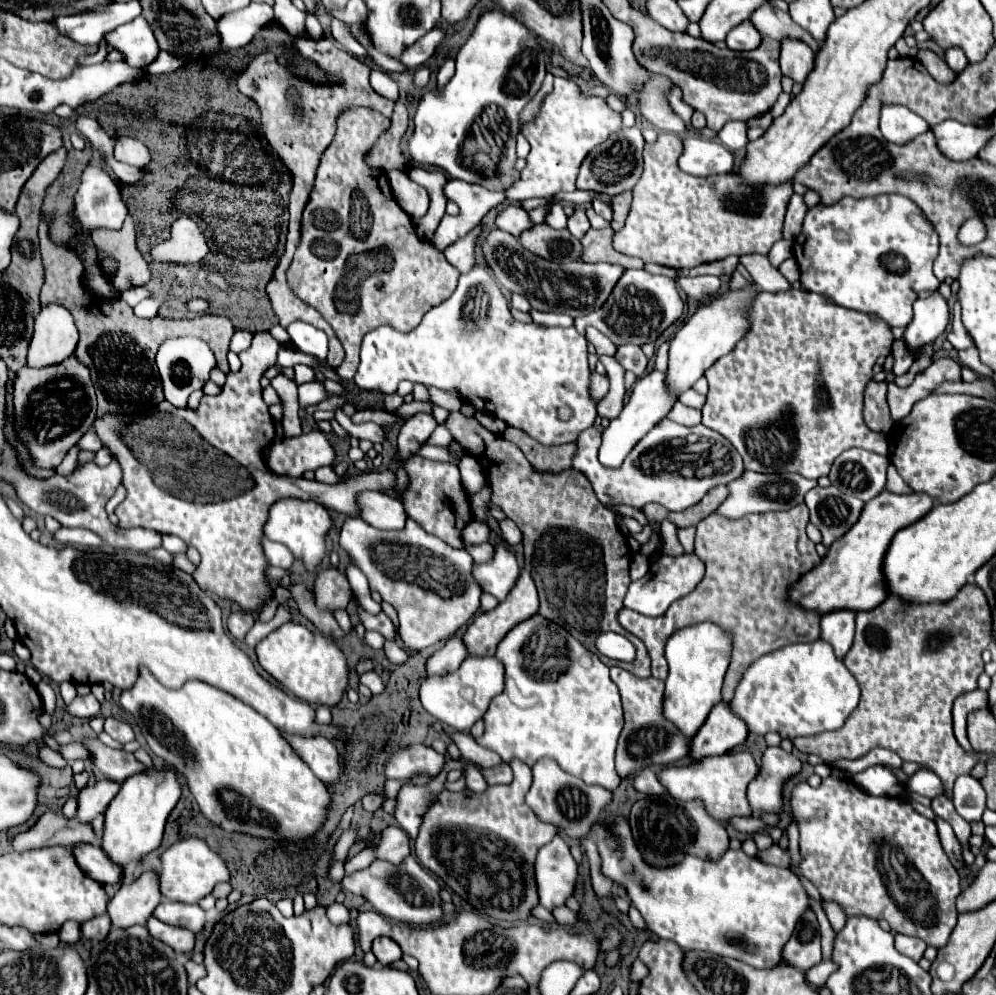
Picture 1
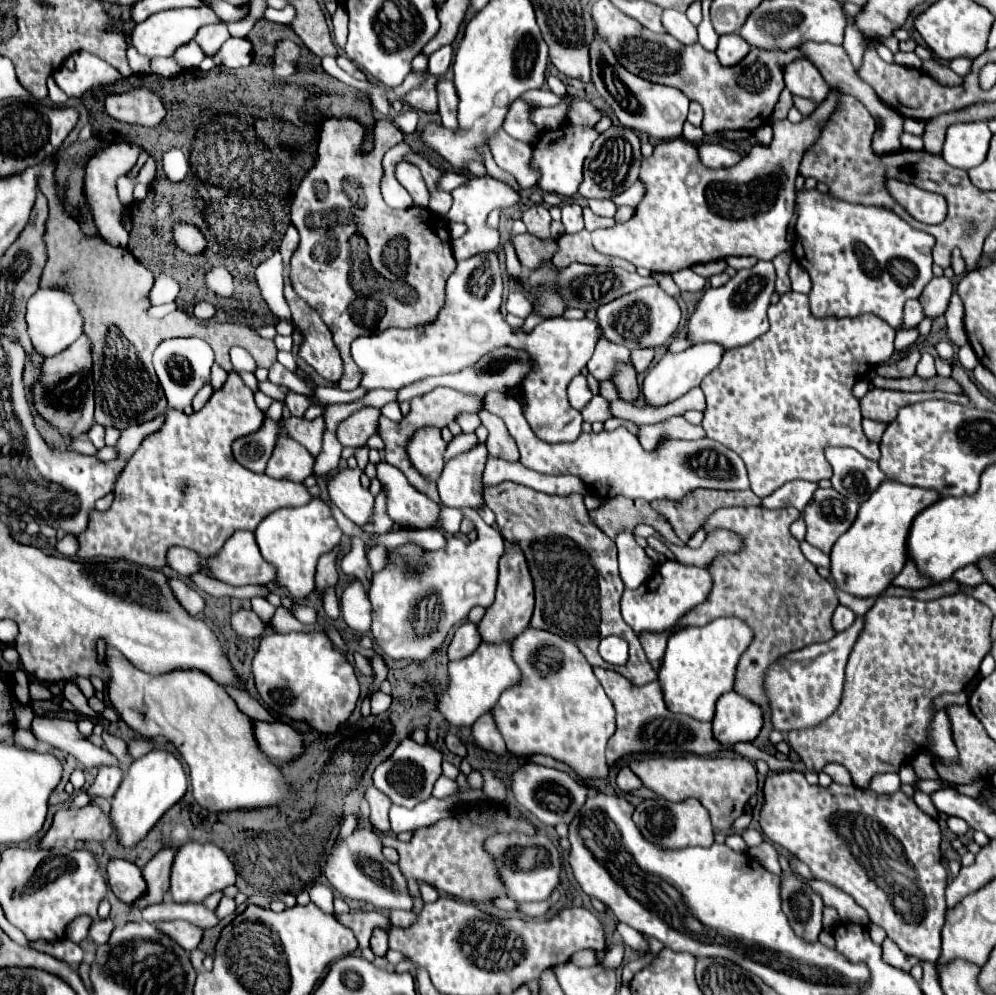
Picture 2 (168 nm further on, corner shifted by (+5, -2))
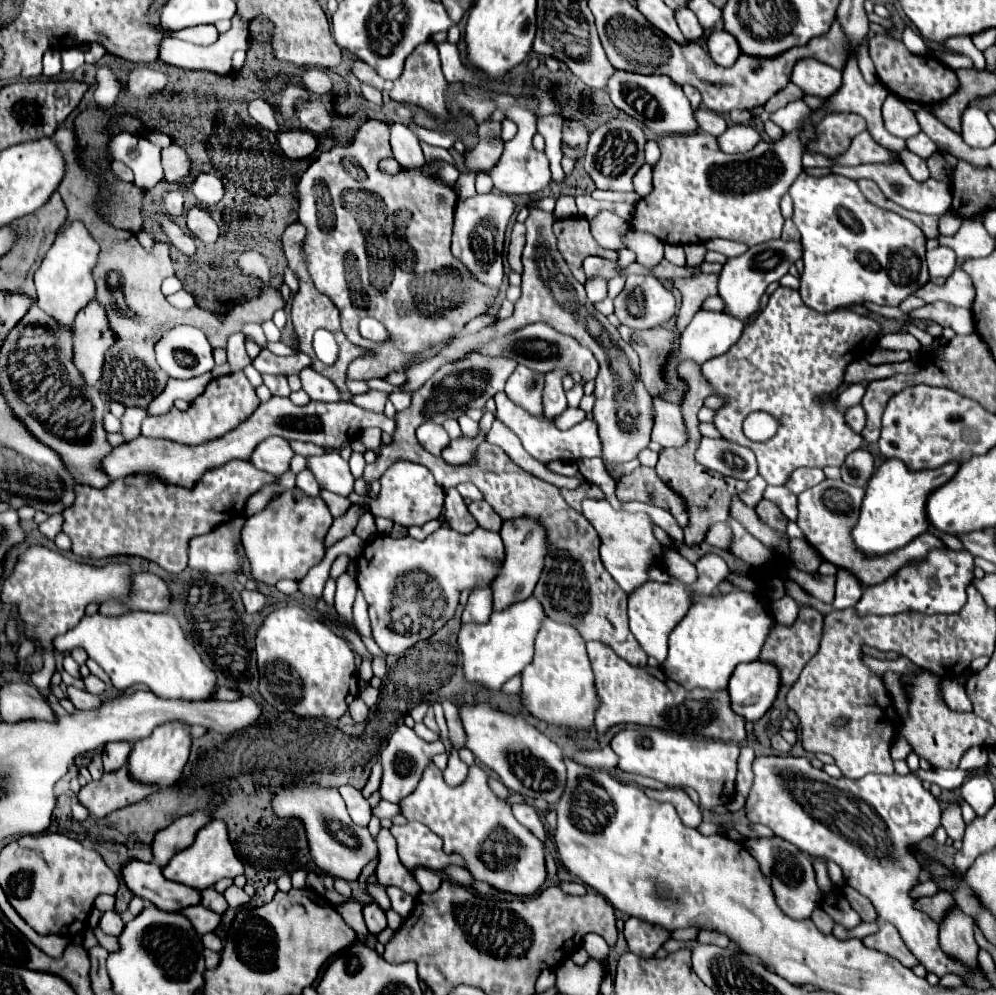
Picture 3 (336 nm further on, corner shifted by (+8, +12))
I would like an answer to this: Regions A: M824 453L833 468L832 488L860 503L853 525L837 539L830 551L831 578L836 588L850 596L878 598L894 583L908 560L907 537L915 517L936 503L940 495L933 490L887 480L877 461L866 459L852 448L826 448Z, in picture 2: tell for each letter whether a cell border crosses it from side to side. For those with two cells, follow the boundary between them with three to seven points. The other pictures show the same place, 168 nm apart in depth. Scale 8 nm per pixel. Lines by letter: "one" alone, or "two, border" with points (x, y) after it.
A: two, border (886, 480), (873, 492), (860, 504)

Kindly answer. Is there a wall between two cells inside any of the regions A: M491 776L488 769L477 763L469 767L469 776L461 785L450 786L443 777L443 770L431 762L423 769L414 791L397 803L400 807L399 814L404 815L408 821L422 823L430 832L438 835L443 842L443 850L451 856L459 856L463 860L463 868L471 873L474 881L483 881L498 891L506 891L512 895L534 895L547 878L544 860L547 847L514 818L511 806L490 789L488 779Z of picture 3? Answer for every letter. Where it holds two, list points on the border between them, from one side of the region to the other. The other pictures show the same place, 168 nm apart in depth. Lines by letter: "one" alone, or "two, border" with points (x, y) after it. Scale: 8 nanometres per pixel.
A: one

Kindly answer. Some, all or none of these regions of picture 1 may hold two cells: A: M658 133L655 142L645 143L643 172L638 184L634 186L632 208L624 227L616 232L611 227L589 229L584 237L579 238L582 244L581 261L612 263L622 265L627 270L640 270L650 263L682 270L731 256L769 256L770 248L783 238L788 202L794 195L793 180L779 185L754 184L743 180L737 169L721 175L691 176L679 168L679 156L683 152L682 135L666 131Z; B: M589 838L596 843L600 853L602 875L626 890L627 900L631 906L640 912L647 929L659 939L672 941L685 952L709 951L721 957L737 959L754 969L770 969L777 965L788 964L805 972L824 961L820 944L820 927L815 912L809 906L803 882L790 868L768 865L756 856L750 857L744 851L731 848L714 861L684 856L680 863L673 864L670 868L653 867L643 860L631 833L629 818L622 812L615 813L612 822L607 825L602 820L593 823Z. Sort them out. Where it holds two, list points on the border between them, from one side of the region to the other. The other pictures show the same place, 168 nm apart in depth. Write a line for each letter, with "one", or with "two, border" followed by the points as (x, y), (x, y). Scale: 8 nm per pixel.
A: two, border (614, 231), (611, 236), (611, 245), (623, 254), (637, 257), (644, 264)
B: two, border (808, 905), (795, 923), (793, 933), (782, 946), (781, 954), (785, 963)

